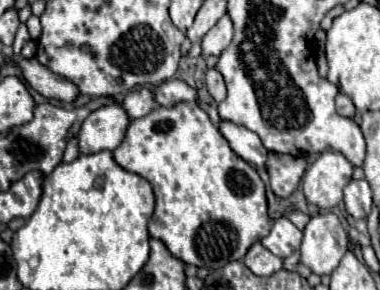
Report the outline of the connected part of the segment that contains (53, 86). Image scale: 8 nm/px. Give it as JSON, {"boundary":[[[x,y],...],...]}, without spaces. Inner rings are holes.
{"boundary":[[[20,59],[20,67],[22,67],[22,77],[28,81],[28,85],[48,99],[72,103],[80,95],[78,87],[72,81],[56,73],[50,73],[50,69],[40,65],[36,59]]]}

